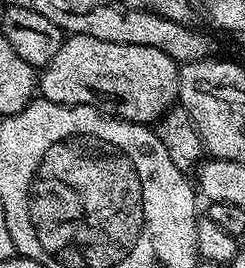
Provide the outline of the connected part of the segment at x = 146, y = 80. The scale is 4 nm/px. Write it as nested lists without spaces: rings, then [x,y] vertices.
[[[73,34],[65,37],[62,48],[58,48],[58,56],[54,56],[54,60],[50,60],[50,64],[43,67],[42,73],[38,78],[38,90],[44,99],[54,104],[62,104],[63,106],[94,106],[101,112],[107,112],[109,115],[117,118],[124,118],[127,122],[152,124],[163,118],[164,113],[171,106],[177,105],[180,97],[180,66],[170,56],[166,56],[166,52],[158,52],[158,48],[142,48],[138,44],[110,44],[106,40],[94,40],[94,36]]]

